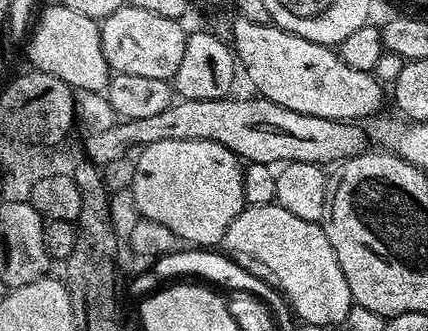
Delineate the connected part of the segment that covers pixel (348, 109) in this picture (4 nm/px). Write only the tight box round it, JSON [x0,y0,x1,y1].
[230,16,386,122]

